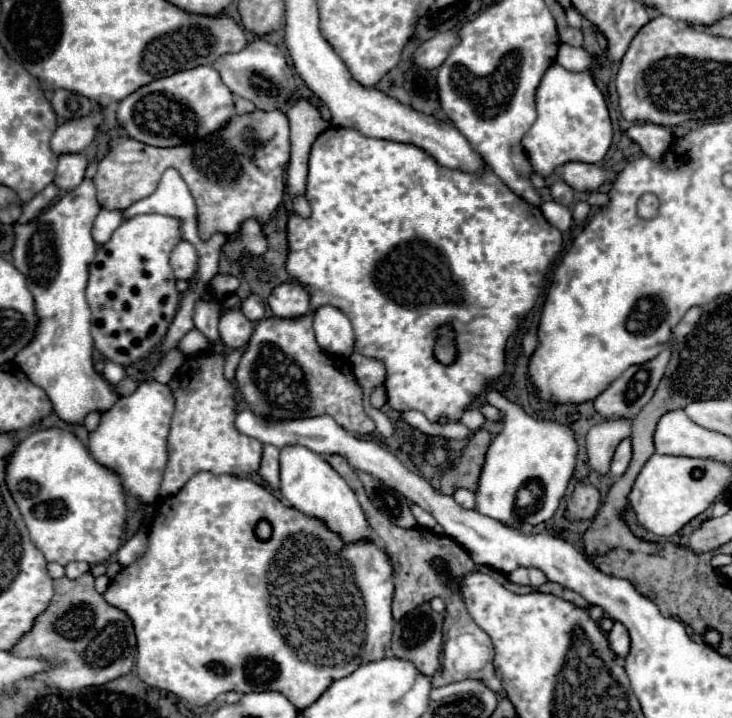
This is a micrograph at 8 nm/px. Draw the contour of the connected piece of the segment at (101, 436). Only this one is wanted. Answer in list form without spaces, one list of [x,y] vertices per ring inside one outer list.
[[[144,380],[134,394],[120,396],[110,410],[102,412],[98,428],[90,432],[88,448],[96,462],[120,474],[124,490],[138,496],[144,504],[152,504],[158,498],[162,474],[168,460],[166,438],[172,412],[174,398],[170,388],[156,380]]]

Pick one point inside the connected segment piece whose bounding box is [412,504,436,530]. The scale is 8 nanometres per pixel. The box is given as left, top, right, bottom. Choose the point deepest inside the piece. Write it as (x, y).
(424, 519)

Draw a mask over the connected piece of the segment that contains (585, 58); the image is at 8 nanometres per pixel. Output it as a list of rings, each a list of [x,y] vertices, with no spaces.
[[[562,44],[560,50],[558,50],[558,56],[556,56],[556,62],[558,62],[560,66],[564,66],[566,70],[582,72],[582,70],[592,68],[594,62],[596,62],[596,58],[590,56],[584,48],[574,48],[574,46]]]

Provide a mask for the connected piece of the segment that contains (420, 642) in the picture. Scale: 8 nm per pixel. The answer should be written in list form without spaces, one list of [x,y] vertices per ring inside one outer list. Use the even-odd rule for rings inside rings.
[[[430,602],[416,606],[412,612],[408,612],[402,620],[396,622],[392,646],[390,646],[392,654],[396,658],[406,658],[406,660],[414,662],[422,674],[432,676],[440,664],[438,658],[440,658],[440,648],[442,648],[442,620],[444,620],[444,614],[434,612],[430,608]]]

